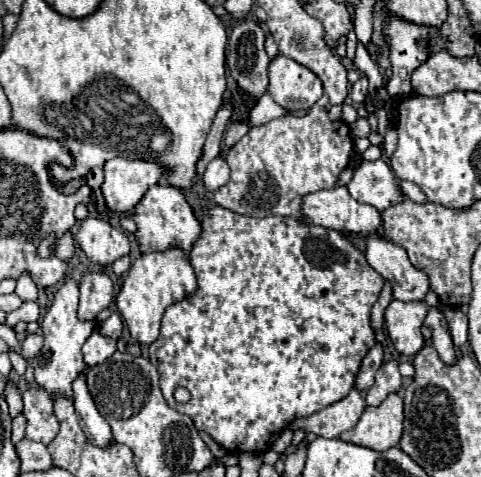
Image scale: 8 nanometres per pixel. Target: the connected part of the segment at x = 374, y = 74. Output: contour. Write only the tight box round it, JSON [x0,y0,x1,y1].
[354,42,384,92]

